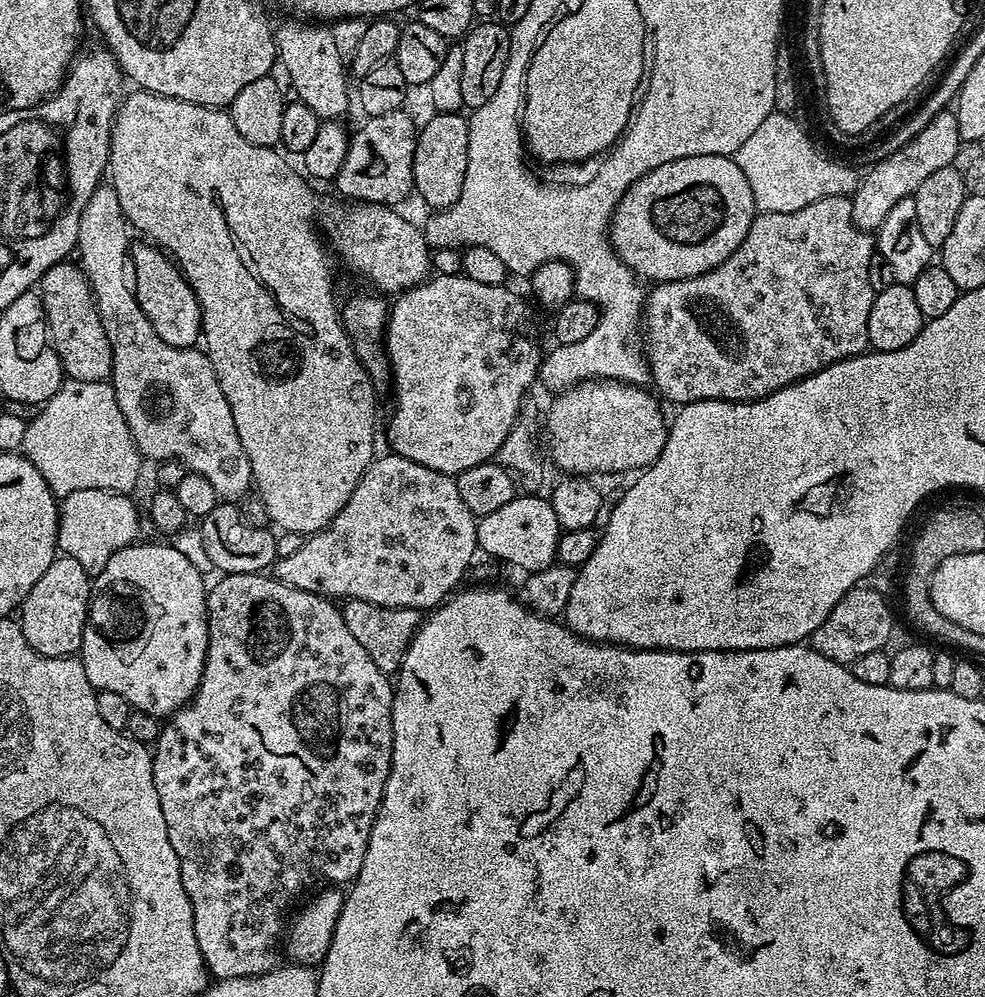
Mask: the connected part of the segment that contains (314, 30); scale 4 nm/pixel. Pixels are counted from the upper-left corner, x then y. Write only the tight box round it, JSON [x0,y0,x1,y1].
[274,22,350,120]

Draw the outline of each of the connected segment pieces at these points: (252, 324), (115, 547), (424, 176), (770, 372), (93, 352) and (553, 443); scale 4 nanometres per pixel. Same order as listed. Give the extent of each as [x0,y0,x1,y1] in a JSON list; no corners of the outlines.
[[108,90,433,534],[56,488,140,574],[414,112,468,210],[642,196,874,406],[38,262,112,382],[546,380,670,478]]

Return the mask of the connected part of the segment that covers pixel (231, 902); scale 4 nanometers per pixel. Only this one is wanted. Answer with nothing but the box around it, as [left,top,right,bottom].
[152,572,394,980]

